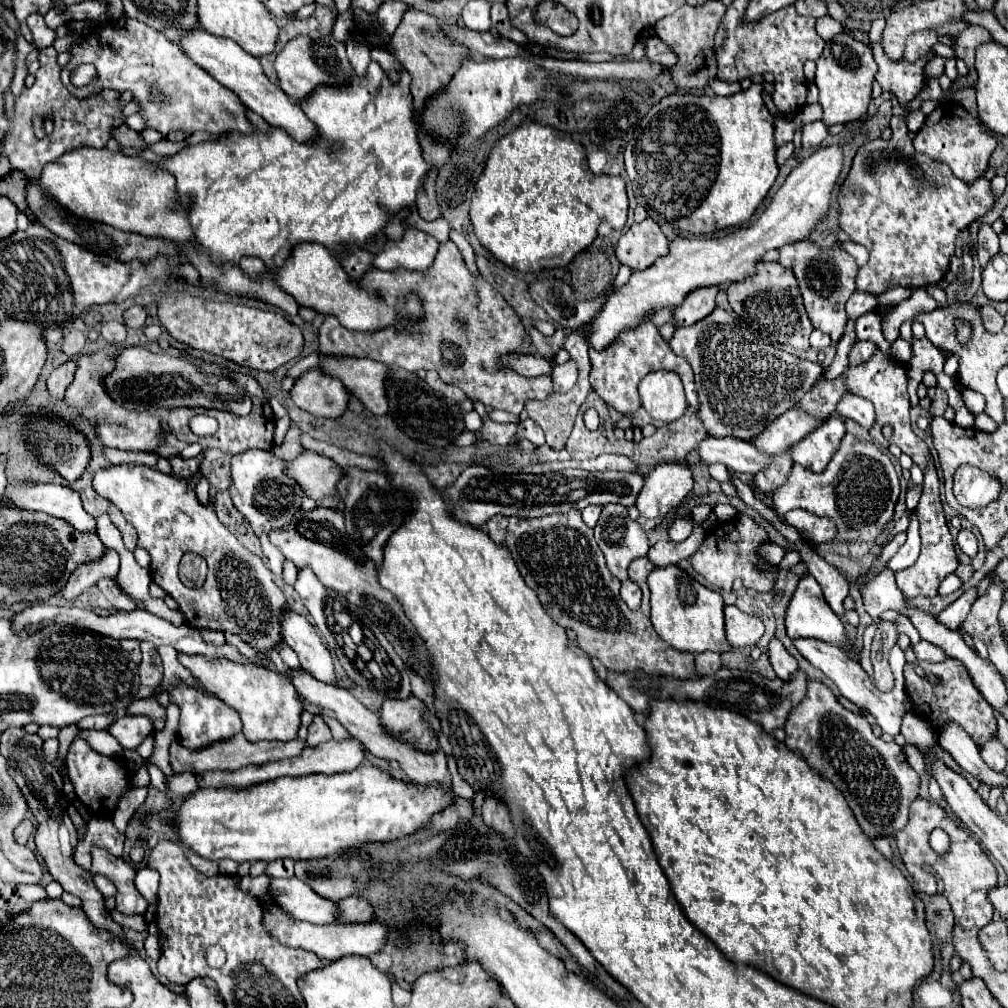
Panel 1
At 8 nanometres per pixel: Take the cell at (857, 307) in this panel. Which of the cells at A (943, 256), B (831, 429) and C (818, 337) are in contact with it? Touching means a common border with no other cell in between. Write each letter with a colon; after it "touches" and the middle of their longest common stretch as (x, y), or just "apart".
A: touches (865, 292)
B: apart
C: apart

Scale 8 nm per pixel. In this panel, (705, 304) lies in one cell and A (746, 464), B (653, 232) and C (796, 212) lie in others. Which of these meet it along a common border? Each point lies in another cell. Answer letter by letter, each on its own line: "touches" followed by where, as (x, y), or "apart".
A: apart
B: apart
C: touches (692, 291)

